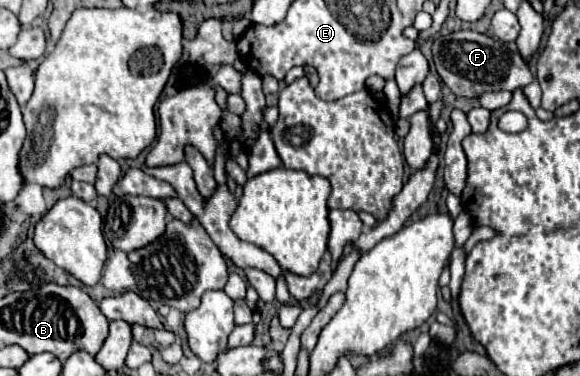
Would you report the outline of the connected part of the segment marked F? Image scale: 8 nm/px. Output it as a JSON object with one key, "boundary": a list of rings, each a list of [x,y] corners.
{"boundary":[[[473,30],[451,32],[447,36],[441,34],[433,36],[431,54],[439,78],[457,96],[477,98],[483,92],[495,92],[495,90],[513,92],[533,82],[533,74],[527,62],[517,52],[513,52],[505,42]]]}

